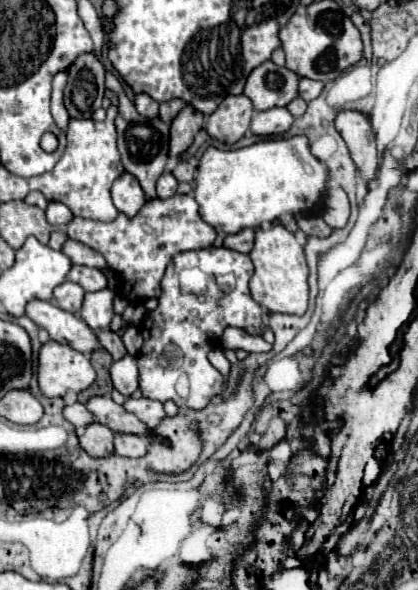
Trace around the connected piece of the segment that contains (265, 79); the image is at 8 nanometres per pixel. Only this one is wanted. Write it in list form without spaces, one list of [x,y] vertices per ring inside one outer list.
[[[265,61],[251,71],[243,93],[253,101],[257,111],[265,111],[271,107],[285,107],[297,97],[297,87],[299,77],[291,69]]]

